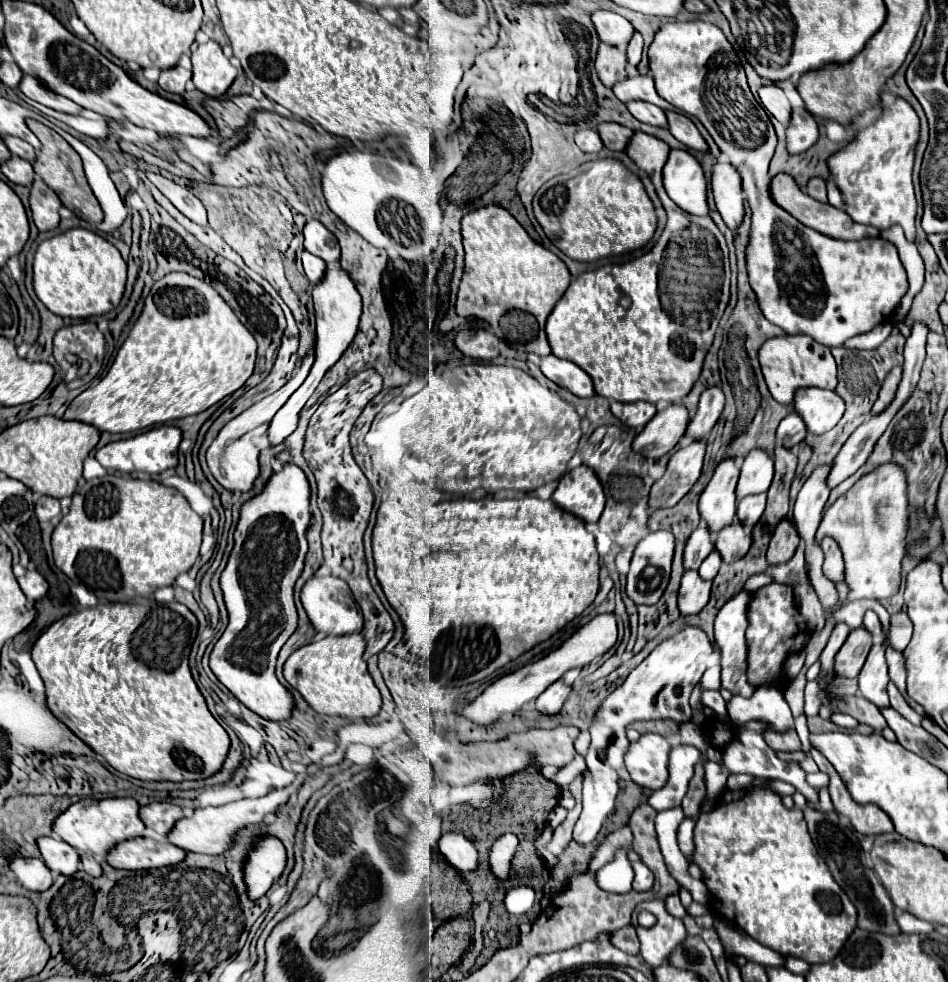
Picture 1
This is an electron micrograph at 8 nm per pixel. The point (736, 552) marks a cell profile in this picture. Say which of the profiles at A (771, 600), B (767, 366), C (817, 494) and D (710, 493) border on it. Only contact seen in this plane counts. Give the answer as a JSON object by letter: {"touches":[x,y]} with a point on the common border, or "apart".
{"A":"apart","B":"apart","C":"apart","D":{"touches":[724,527]}}

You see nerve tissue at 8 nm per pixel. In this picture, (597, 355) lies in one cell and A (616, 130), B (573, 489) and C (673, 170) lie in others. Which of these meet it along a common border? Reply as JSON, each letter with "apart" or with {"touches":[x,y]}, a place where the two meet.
{"A":{"touches":[627,142]},"B":"apart","C":{"touches":[668,194]}}

